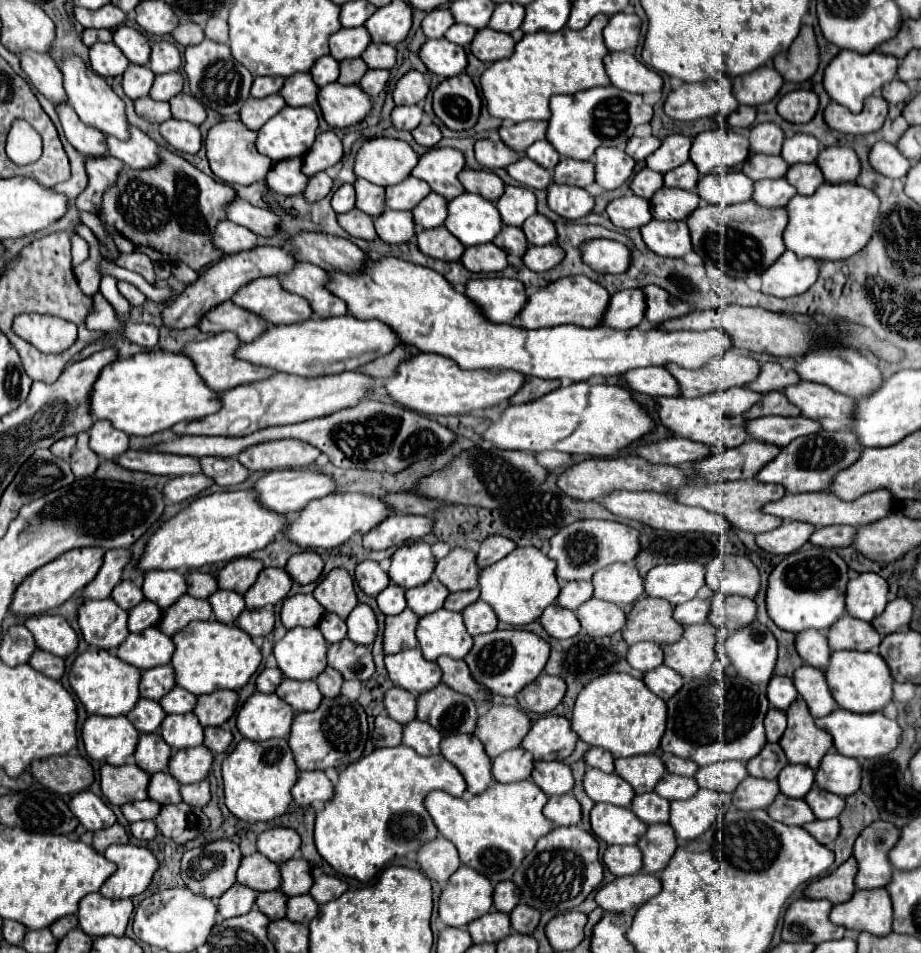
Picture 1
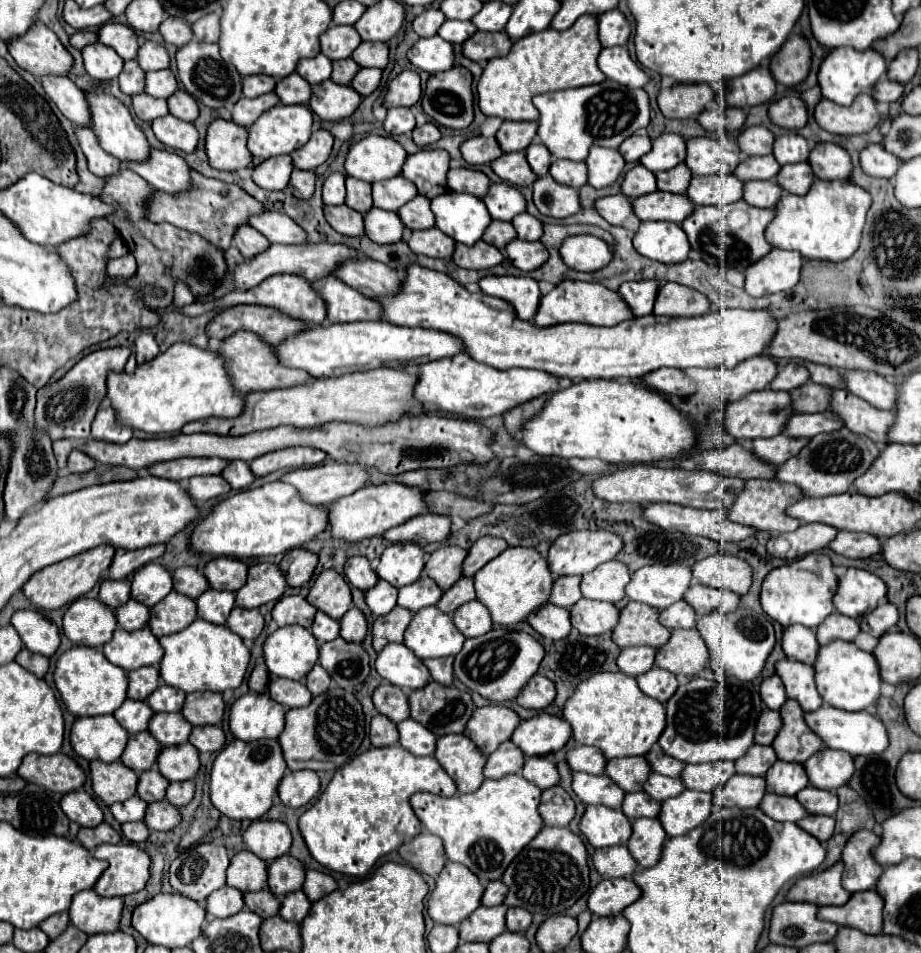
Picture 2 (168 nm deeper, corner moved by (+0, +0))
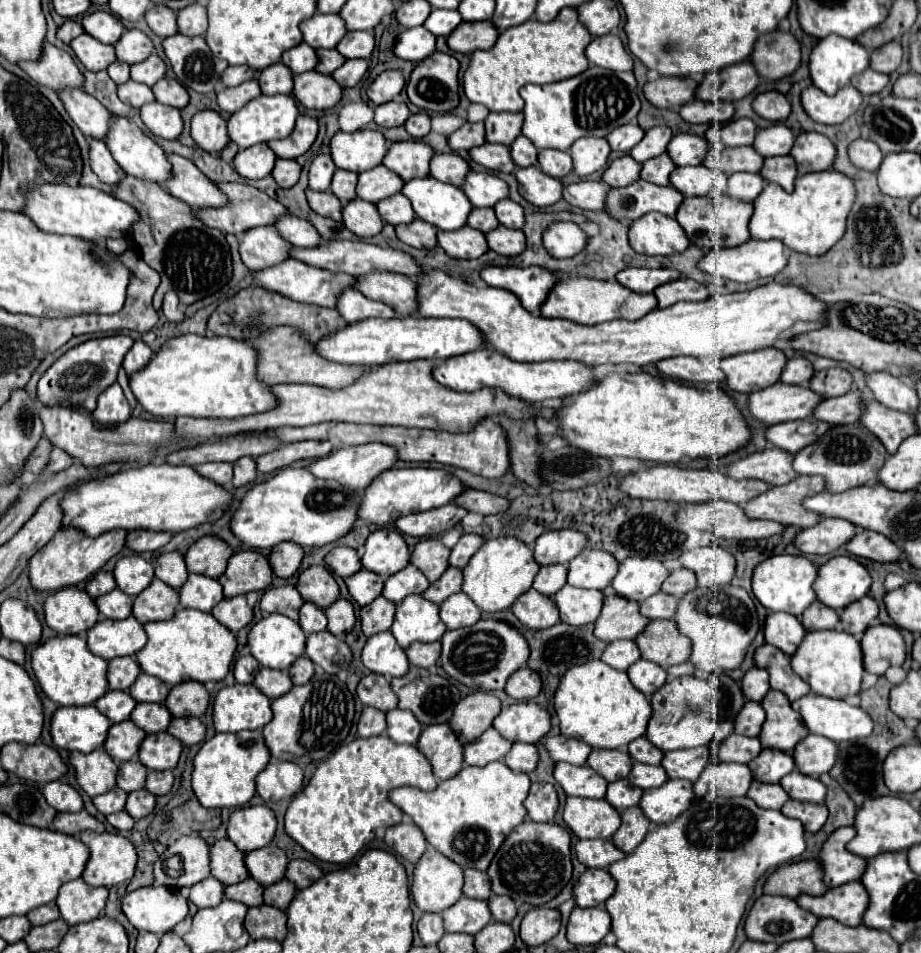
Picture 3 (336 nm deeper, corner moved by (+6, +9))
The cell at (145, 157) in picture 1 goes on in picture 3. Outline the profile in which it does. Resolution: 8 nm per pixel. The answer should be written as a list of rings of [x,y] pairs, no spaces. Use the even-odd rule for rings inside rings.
[[[170,154],[168,160],[172,162],[172,178],[164,184],[164,188],[178,200],[186,202],[192,208],[220,208],[228,204],[226,194],[206,178],[194,162]]]

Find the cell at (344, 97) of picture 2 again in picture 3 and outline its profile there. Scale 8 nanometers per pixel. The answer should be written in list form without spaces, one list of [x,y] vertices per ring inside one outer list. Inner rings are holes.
[[[310,70],[294,76],[294,98],[306,108],[326,110],[340,102],[342,88],[332,76]]]

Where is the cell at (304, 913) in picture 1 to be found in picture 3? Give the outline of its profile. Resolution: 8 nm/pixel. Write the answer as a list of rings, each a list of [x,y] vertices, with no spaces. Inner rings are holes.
[[[280,880],[280,882],[270,884],[270,886],[264,888],[264,904],[286,910],[290,900],[294,898],[294,894],[296,894],[296,886],[290,884],[288,880]]]

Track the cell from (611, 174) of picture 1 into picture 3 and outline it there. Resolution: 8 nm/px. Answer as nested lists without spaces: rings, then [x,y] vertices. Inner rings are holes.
[[[584,136],[570,146],[570,156],[574,160],[574,172],[578,176],[590,176],[592,172],[600,170],[606,166],[610,154],[610,146],[606,138],[594,138],[594,136]]]

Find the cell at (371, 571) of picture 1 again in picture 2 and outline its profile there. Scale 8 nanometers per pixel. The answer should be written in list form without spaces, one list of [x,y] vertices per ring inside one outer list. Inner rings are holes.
[[[350,557],[344,565],[344,573],[348,581],[362,591],[368,591],[378,583],[378,575],[366,557]]]

